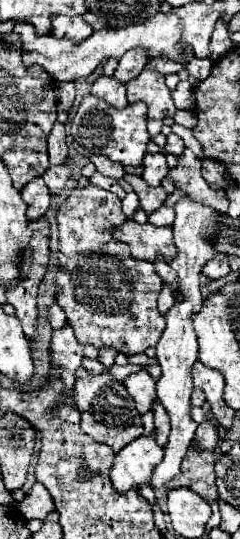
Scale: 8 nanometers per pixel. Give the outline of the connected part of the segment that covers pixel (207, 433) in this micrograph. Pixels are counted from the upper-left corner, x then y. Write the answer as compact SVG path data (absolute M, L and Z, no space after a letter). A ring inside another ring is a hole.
M202 421L198 425L198 429L196 429L196 437L194 439L200 443L202 449L210 449L212 451L212 449L216 449L220 435L218 435L218 429L210 421Z

